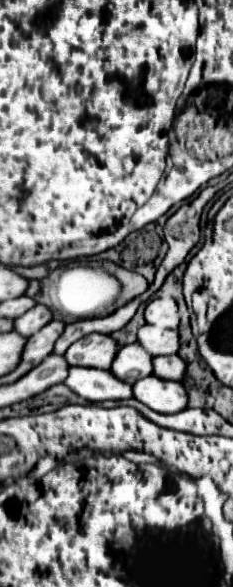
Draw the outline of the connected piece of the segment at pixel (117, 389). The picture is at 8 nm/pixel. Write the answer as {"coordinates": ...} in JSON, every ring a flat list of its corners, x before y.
{"coordinates":[[71,367,65,379,69,389,91,403,99,403,105,399,131,399,133,387,121,379,117,379,111,371,103,369,87,369,87,367]]}

